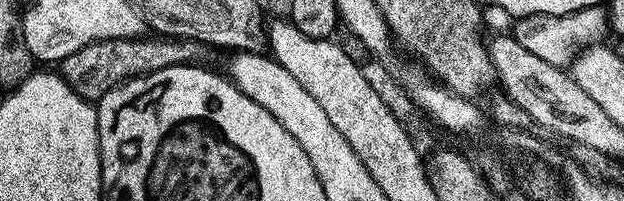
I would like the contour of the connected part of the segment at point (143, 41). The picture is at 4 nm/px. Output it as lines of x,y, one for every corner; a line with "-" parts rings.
148,36
95,41
74,51
74,55
63,57
58,63
58,72
66,84
84,101
99,103
106,95
106,91
110,91
115,85
121,85
130,77
145,77
147,73
162,71
171,65
190,65
201,60
199,57
202,46
199,41

